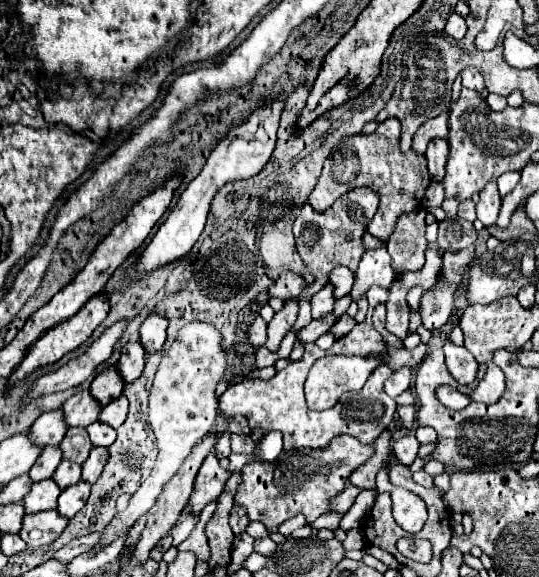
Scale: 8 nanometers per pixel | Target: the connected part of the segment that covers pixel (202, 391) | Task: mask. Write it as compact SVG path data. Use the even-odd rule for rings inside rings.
M191 322L179 330L177 340L163 356L149 392L149 422L159 442L159 458L151 476L131 496L129 506L123 512L115 514L115 518L99 532L99 542L91 548L91 552L123 536L153 506L153 500L157 500L163 484L177 472L191 448L213 430L219 402L215 396L215 386L225 376L227 364L227 352L223 352L219 342L221 332L215 330L211 324Z

